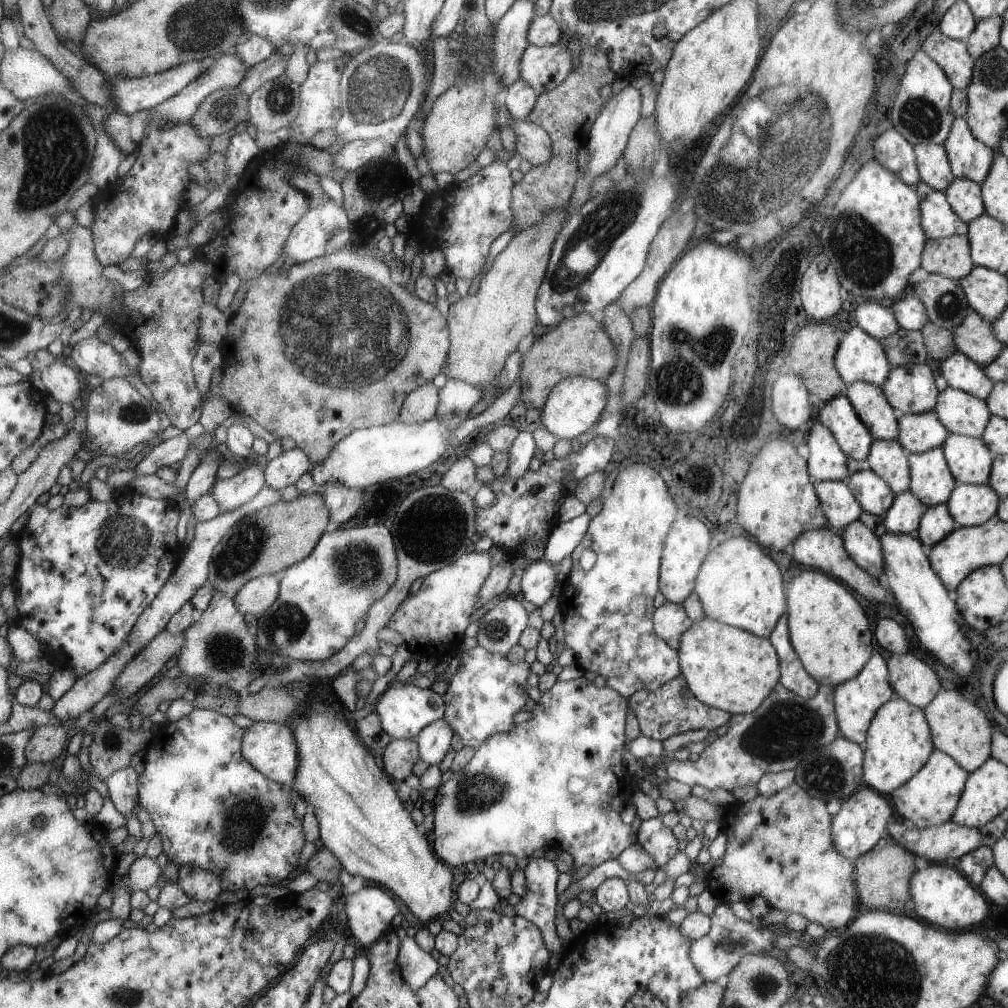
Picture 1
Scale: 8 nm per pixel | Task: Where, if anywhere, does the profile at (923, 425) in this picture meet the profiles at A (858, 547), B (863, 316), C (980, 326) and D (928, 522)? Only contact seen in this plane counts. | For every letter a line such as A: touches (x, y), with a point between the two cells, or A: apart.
A: apart
B: apart
C: apart
D: apart

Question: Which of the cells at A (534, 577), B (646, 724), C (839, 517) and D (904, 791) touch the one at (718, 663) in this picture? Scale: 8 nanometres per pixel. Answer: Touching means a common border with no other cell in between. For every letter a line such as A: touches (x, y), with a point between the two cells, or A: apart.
A: apart
B: touches (699, 698)
C: apart
D: apart

